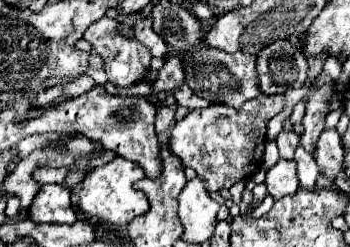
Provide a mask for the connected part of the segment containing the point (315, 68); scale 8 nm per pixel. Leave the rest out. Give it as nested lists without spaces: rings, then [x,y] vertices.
[[[321,53],[321,57],[307,57],[307,63],[309,63],[309,77],[307,77],[307,83],[313,81],[313,79],[317,77],[317,73],[321,73],[323,63],[325,63],[327,57],[329,57],[329,53]]]

